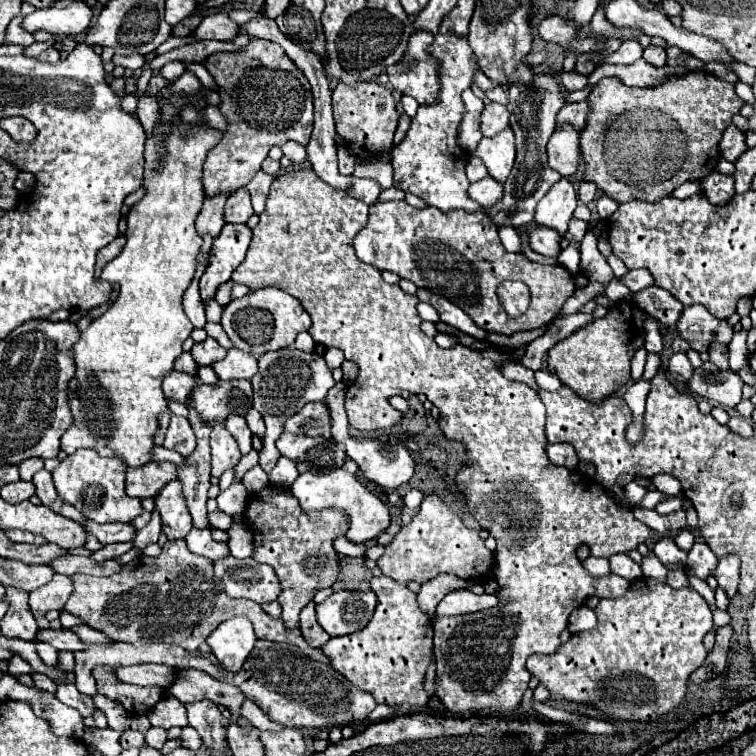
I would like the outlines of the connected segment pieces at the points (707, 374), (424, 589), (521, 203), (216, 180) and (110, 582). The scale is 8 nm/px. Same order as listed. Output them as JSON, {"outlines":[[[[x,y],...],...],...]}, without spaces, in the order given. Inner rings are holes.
{"outlines":[[[[705,362],[701,368],[695,370],[693,378],[689,380],[689,388],[697,394],[707,398],[711,404],[735,408],[741,402],[741,390],[745,382],[733,370],[717,370],[713,362]]],[[[439,574],[439,576],[435,576],[433,580],[429,580],[427,584],[421,586],[421,590],[417,594],[417,600],[419,600],[421,610],[425,614],[433,616],[435,606],[441,602],[441,598],[447,592],[453,592],[457,588],[471,588],[475,584],[477,584],[475,580],[465,580],[465,578],[459,578],[455,574]]],[[[535,74],[533,82],[527,84],[515,84],[509,88],[509,104],[505,106],[511,114],[509,122],[515,132],[515,144],[517,144],[517,160],[515,166],[505,182],[505,196],[501,202],[491,206],[487,214],[497,226],[525,226],[533,220],[537,202],[547,194],[547,190],[561,180],[561,176],[555,170],[549,170],[547,164],[547,152],[545,146],[555,130],[555,116],[565,104],[563,90],[559,82],[551,74]]],[[[253,38],[243,52],[239,54],[219,52],[209,56],[203,64],[219,84],[219,94],[221,94],[219,108],[229,122],[229,130],[223,134],[223,140],[217,144],[217,152],[207,154],[207,164],[203,172],[205,194],[213,196],[217,192],[233,192],[237,188],[247,186],[253,174],[259,172],[261,162],[265,160],[271,146],[281,146],[285,140],[295,140],[305,146],[313,130],[313,96],[309,90],[309,82],[301,74],[301,70],[297,70],[297,66],[289,62],[281,46],[269,40]]],[[[169,540],[157,558],[139,556],[125,564],[125,570],[107,578],[73,574],[73,592],[65,604],[65,610],[79,616],[87,626],[107,634],[117,642],[129,642],[141,646],[147,642],[177,644],[189,652],[197,650],[201,642],[225,620],[245,614],[255,626],[255,636],[259,640],[287,642],[299,646],[311,660],[329,664],[329,658],[311,648],[301,636],[299,628],[289,630],[281,618],[271,618],[253,600],[229,598],[223,584],[215,578],[213,560],[189,552],[183,540]]]]}

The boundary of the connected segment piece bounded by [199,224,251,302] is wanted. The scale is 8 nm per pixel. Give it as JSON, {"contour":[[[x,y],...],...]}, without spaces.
{"contour":[[[247,224],[223,226],[221,234],[213,240],[209,268],[203,272],[199,280],[203,302],[213,298],[217,286],[231,278],[233,270],[243,262],[249,242],[251,242],[251,228]]]}

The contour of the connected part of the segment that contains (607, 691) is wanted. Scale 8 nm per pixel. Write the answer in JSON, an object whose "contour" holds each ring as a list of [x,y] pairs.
{"contour":[[[639,578],[631,582],[623,596],[601,598],[595,614],[597,626],[593,630],[573,634],[569,642],[561,644],[553,654],[533,654],[527,660],[527,670],[549,688],[553,698],[593,704],[607,712],[609,718],[647,722],[679,706],[685,696],[689,674],[695,672],[707,656],[703,638],[713,628],[711,606],[707,600],[689,586],[675,590],[653,578]]]}

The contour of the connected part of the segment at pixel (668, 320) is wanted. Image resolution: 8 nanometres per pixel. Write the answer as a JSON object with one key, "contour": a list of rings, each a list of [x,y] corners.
{"contour":[[[651,286],[649,290],[641,290],[641,292],[633,294],[633,300],[647,314],[651,314],[653,318],[657,318],[659,322],[663,322],[667,326],[675,326],[685,308],[673,294],[669,294],[667,290],[659,288],[659,286]]]}

